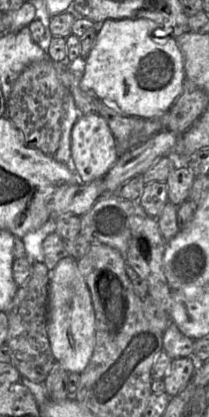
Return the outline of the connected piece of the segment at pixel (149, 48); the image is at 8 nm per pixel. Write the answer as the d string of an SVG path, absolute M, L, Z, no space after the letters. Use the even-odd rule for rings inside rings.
M107 19L97 26L95 44L84 60L81 88L93 91L96 97L109 102L120 113L129 117L162 117L174 104L183 91L185 80L183 54L172 37L153 37L153 32L163 26L149 19Z

